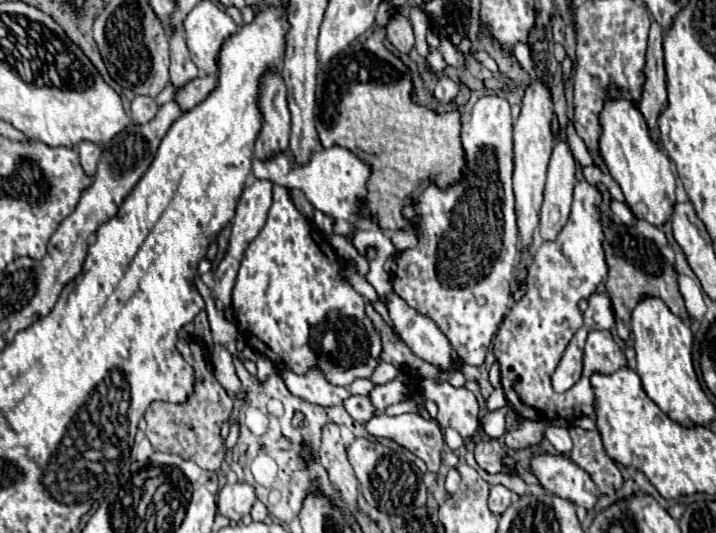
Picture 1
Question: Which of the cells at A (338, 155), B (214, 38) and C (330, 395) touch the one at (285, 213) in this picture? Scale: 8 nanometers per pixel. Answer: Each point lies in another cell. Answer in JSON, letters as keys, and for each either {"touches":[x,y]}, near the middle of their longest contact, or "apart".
{"A":{"touches":[282,186]},"B":"apart","C":{"touches":[332,384]}}

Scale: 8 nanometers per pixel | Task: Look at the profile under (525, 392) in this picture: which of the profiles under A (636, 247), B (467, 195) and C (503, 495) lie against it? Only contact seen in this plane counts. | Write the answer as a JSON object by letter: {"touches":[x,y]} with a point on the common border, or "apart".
{"A":{"touches":[603,246]},"B":{"touches":[500,324]},"C":"apart"}

